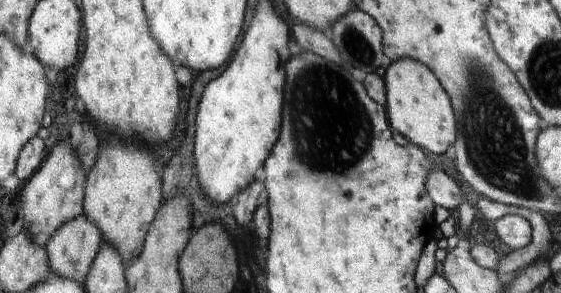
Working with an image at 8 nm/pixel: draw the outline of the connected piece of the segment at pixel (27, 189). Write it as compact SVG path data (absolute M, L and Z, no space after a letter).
M59 143L47 149L45 163L37 169L36 175L26 181L22 191L24 227L39 247L47 247L48 241L61 227L83 213L83 183L85 173L79 165L75 149L69 143Z

